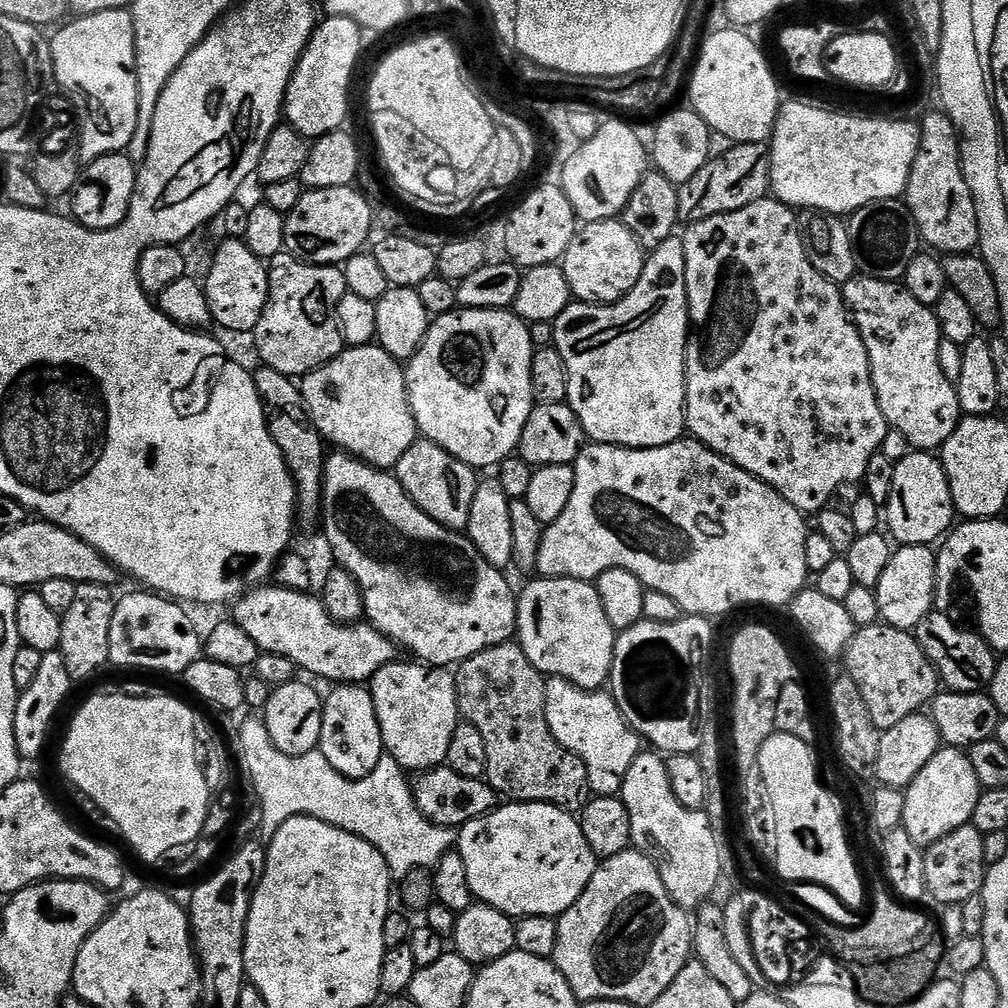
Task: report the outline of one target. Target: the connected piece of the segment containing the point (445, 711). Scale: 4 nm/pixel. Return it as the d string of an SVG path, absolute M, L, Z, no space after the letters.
M393 662L378 670L370 681L370 691L385 753L392 756L405 773L419 774L441 767L448 760L450 742L455 740L458 731L456 723L462 720L456 697L456 677L444 666L429 666L423 662L400 663Z

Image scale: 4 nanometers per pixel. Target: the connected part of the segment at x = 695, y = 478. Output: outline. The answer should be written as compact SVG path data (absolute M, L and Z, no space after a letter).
M681 438L661 448L619 448L616 444L588 442L576 455L574 467L576 470L574 494L570 494L570 502L566 502L566 510L562 510L559 518L544 529L542 546L536 563L541 577L569 576L575 580L594 582L602 573L611 568L630 570L630 574L638 577L645 589L653 588L669 598L674 598L674 602L678 602L681 613L709 618L724 616L731 608L740 608L743 604L765 604L768 608L782 607L783 609L790 605L792 599L809 583L810 573L806 566L806 538L810 528L809 525L804 525L805 513L790 506L790 502L786 502L786 498L782 498L782 494L774 491L769 484L754 478L749 472L742 470L732 461L725 460L718 453L711 452L695 438Z

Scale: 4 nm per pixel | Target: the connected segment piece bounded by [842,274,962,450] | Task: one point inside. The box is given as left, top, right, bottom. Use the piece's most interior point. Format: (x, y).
(901, 335)

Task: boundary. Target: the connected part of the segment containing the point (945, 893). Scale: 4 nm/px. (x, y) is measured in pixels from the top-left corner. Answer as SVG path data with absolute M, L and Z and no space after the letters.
M970 823L958 826L958 830L950 830L946 838L938 838L938 842L923 849L927 895L933 896L937 905L962 905L983 893L986 869L989 867L983 852L983 841L984 833Z

